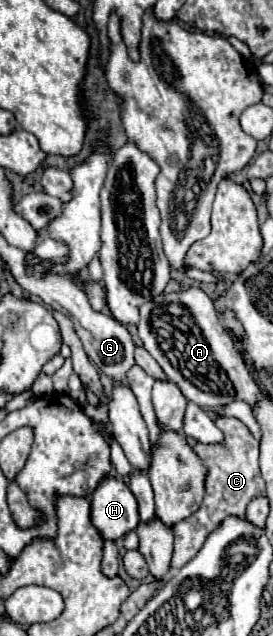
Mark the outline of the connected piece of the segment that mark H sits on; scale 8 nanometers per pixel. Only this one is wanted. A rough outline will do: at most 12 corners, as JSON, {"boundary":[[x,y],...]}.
{"boundary":[[118,476],[92,492],[92,524],[118,540],[140,522],[138,504]]}

